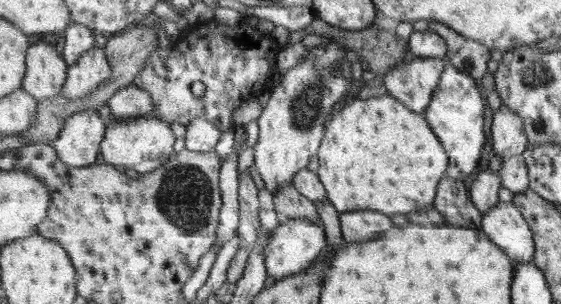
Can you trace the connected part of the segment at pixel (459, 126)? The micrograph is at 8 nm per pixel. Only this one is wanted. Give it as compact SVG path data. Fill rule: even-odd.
M451 63L447 64L440 78L440 85L432 96L431 105L425 111L428 123L439 136L449 155L447 176L456 180L465 180L467 177L476 177L485 165L486 129L484 129L484 109L488 99L482 99L476 86L475 78L467 72L460 71Z

